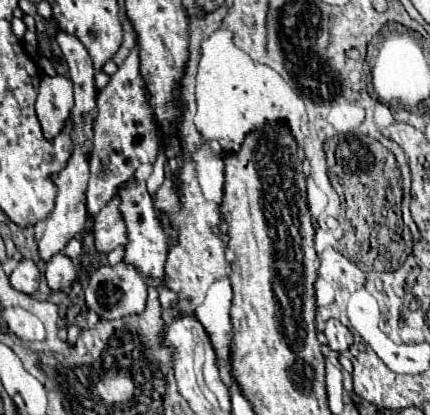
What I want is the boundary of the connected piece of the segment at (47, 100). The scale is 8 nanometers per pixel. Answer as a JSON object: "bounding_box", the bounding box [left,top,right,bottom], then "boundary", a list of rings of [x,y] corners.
{"bounding_box":[36,76,72,140],"boundary":[[[44,76],[38,90],[36,114],[48,140],[62,130],[62,124],[70,118],[72,106],[72,80],[66,76]]]}

